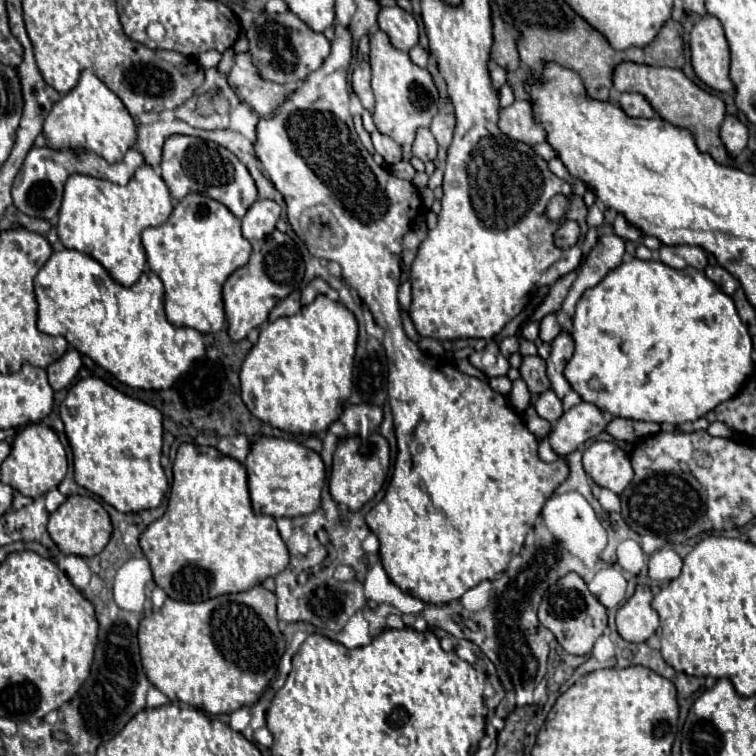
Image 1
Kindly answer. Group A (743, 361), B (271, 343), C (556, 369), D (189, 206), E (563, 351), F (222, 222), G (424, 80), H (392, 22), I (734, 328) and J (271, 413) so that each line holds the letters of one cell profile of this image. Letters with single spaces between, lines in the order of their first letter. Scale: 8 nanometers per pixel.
A I
B J
C E
D F
G
H

